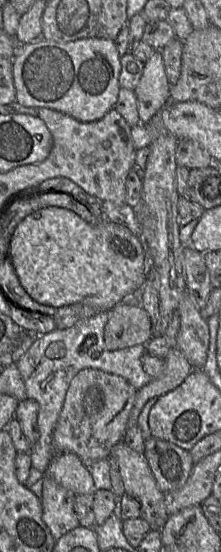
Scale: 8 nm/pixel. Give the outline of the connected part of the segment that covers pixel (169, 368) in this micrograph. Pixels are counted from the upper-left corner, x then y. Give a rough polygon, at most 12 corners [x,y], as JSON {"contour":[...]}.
{"contour":[[170,348],[162,374],[138,390],[128,426],[138,425],[146,402],[181,385],[194,367]]}

